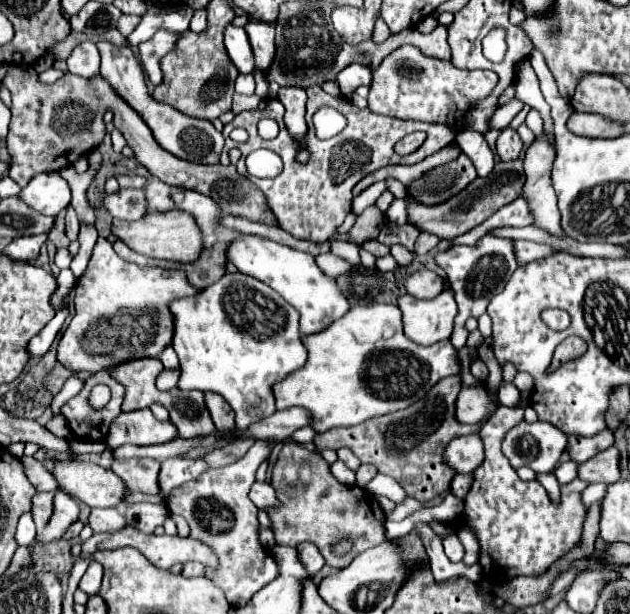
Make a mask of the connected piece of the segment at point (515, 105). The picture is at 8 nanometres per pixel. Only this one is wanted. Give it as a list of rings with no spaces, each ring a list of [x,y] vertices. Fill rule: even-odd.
[[[510,100],[506,106],[500,106],[500,108],[496,110],[494,118],[492,118],[494,130],[504,130],[504,128],[510,124],[510,120],[512,120],[522,108],[524,108],[524,104],[522,104],[520,100]]]

